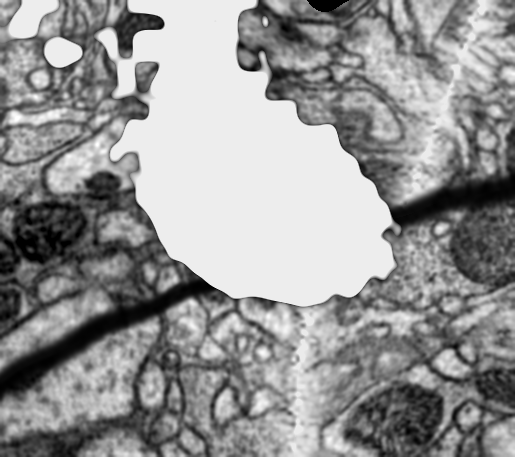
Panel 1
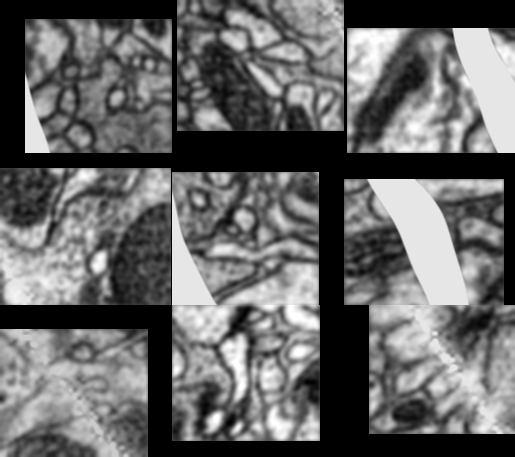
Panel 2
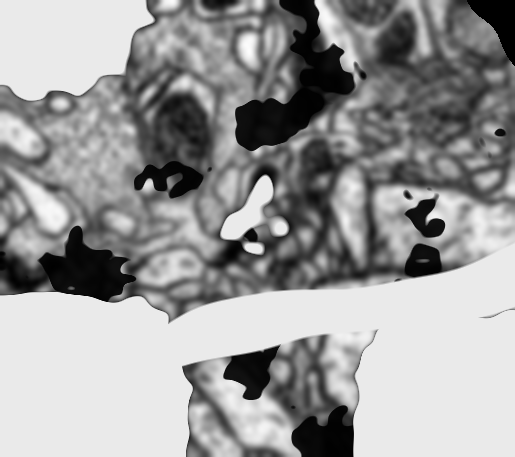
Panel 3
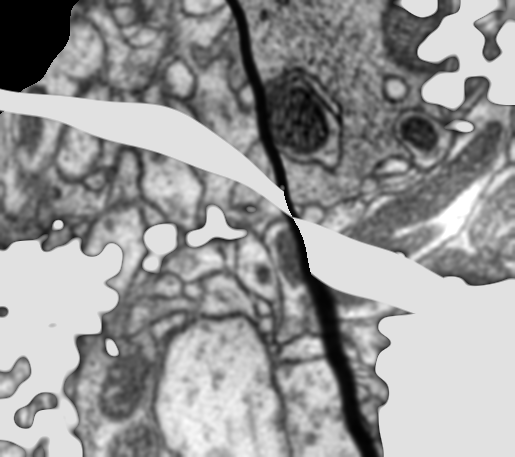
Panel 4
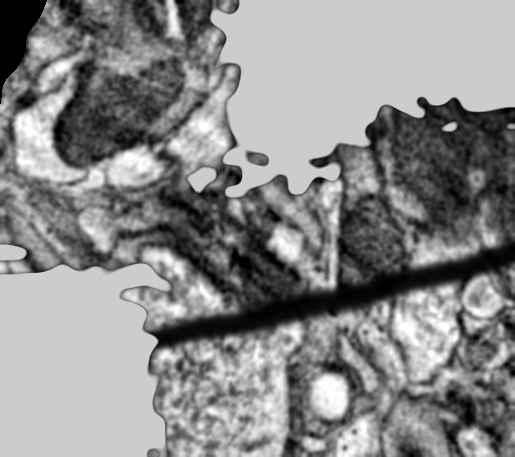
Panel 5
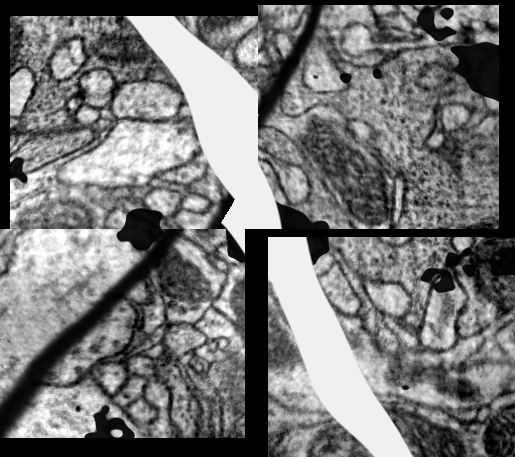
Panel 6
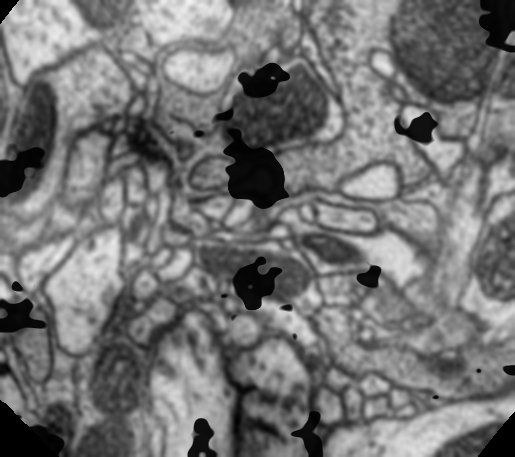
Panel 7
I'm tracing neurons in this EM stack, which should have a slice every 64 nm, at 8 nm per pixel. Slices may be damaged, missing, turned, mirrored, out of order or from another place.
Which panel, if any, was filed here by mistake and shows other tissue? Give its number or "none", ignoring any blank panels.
5

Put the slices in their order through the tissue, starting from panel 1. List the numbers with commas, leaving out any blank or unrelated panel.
1, 2, 7, 6, 3, 4

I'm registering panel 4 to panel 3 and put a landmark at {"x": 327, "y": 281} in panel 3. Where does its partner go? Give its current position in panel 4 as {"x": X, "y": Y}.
{"x": 249, "y": 333}

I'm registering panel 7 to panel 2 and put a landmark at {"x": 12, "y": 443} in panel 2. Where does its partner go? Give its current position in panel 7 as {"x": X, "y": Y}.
{"x": 473, "y": 271}

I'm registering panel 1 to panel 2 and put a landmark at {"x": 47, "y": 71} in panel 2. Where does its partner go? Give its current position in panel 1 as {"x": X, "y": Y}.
{"x": 146, "y": 359}

